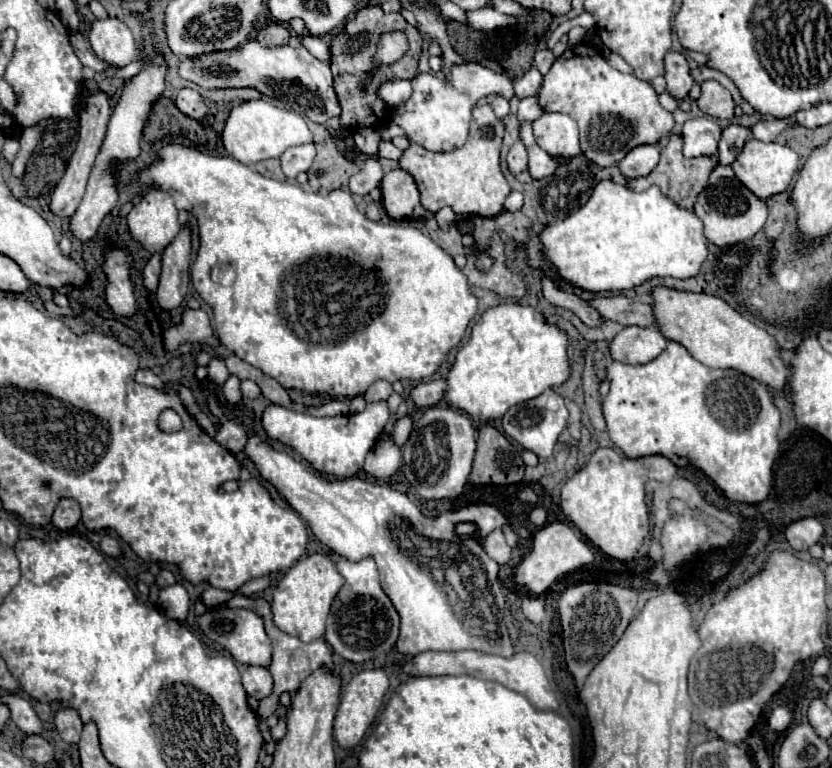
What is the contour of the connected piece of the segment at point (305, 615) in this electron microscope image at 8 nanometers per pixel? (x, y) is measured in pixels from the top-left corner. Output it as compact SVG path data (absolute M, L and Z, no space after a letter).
M310 554L298 560L278 582L272 592L272 614L274 624L282 632L300 638L302 642L312 642L324 636L326 616L330 612L332 600L342 588L344 580L336 570L336 564L326 554Z

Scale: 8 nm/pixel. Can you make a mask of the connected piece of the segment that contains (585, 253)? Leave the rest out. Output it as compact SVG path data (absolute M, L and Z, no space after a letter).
M612 180L596 184L590 200L566 220L546 226L540 232L540 240L558 274L590 292L628 290L654 276L694 278L708 256L708 240L704 236L702 220L694 210L680 208L668 196L662 196L658 186L650 186L646 192L634 192L626 184L616 184Z

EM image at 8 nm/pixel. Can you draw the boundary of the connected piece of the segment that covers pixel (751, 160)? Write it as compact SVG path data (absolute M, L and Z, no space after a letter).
M752 138L752 140L748 140L744 144L742 152L738 154L738 158L732 164L732 170L734 170L736 178L748 190L752 190L758 198L766 200L766 198L770 198L774 194L782 194L782 192L788 190L798 166L800 166L800 158L792 148L788 148L784 144L778 144L778 142L768 142L766 144L766 142L760 142L760 140Z

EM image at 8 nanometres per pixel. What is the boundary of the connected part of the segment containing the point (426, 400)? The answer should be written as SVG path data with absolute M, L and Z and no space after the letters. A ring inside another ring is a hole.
M432 380L432 382L424 382L424 384L418 384L414 390L412 390L412 400L416 406L420 408L428 408L428 406L436 406L444 394L446 394L446 380Z

